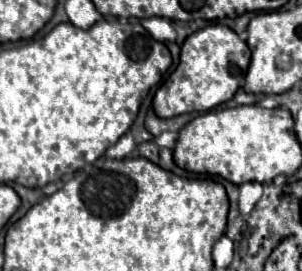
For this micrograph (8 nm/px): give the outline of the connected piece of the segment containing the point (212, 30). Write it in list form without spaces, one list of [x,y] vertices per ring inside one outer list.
[[[207,25],[195,31],[181,45],[181,61],[169,79],[157,89],[153,97],[153,109],[157,117],[177,117],[183,113],[205,113],[225,101],[229,101],[235,91],[243,85],[245,73],[249,69],[251,51],[245,41],[237,37],[225,25]]]

